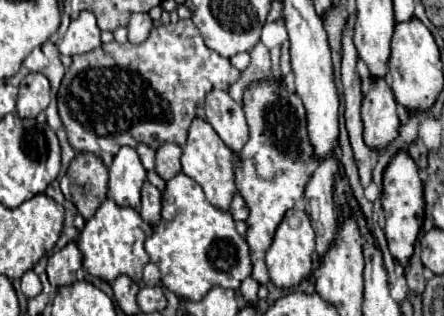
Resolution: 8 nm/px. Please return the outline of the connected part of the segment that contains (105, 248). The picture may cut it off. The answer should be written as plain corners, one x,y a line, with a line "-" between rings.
106,198
104,204
96,210
94,218
86,222
84,230
80,232
76,244
84,256
82,266
88,270
88,274
104,280
114,282
118,276
128,276
136,284
142,284
142,268
150,262
144,242
150,238
152,226
146,224
138,210
134,208
122,208
112,198

